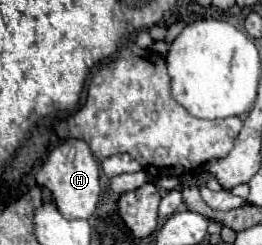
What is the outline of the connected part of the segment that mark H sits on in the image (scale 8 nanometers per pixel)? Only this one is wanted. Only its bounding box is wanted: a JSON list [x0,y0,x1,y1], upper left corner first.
[36,139,100,219]

